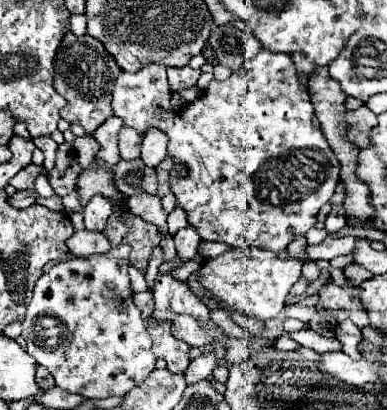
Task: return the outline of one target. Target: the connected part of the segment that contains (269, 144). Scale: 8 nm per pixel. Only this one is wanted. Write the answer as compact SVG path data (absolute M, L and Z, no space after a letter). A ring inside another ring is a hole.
M261 50L227 80L213 80L201 98L185 104L181 110L173 110L170 104L172 93L166 70L161 64L149 64L135 74L121 72L111 92L111 108L115 116L123 120L123 126L137 130L141 136L149 128L167 134L167 156L173 158L169 186L177 198L177 206L185 210L187 222L195 226L201 240L223 242L235 248L257 246L281 252L297 234L313 228L319 208L329 202L339 182L339 160L323 132L311 124L313 104L307 88L301 86L297 78L291 56ZM181 166L187 168L185 176L177 174Z

